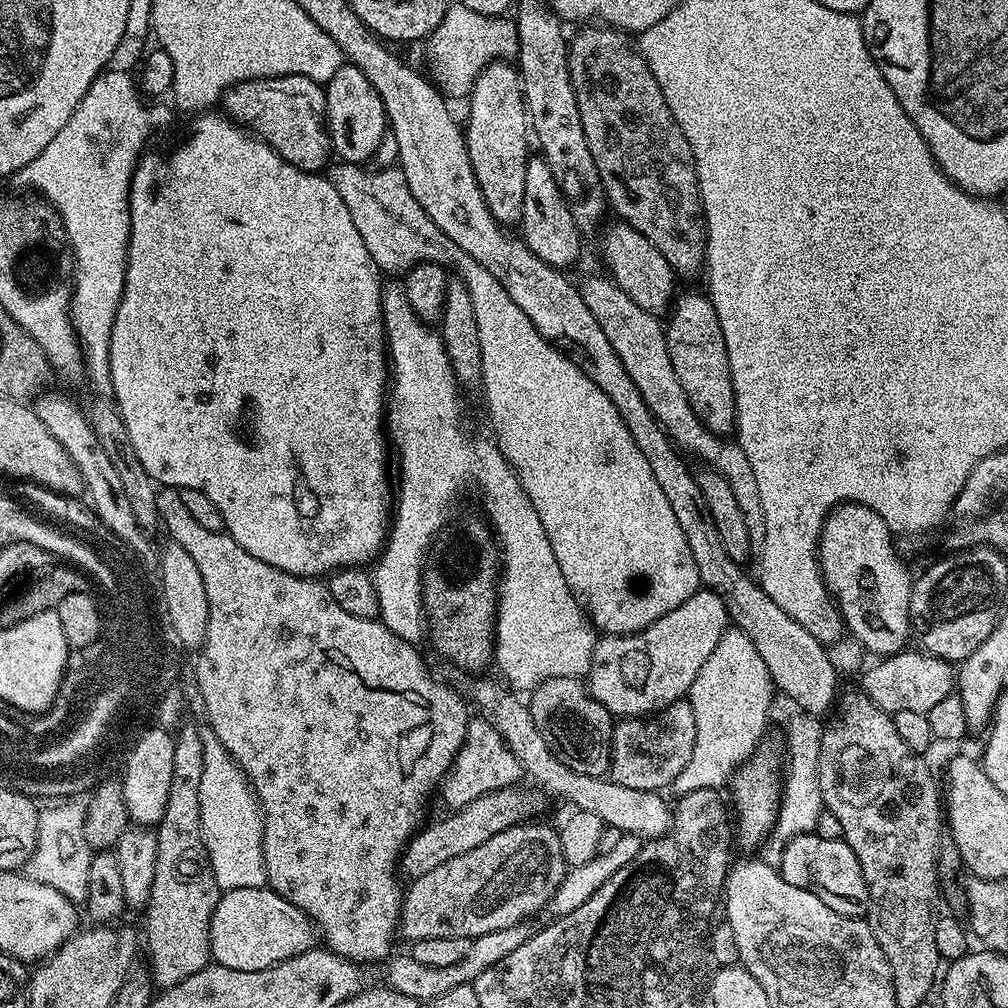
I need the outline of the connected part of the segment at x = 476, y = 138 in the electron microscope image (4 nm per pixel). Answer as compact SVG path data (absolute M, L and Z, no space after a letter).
M497 62L488 64L480 72L480 77L474 82L468 103L468 124L464 128L464 141L468 147L468 157L474 170L474 178L478 178L478 186L482 190L482 198L486 198L486 206L490 214L501 226L520 224L526 198L526 166L530 159L528 140L530 144L530 121L528 109L524 107L524 86L519 71L511 68L511 63Z

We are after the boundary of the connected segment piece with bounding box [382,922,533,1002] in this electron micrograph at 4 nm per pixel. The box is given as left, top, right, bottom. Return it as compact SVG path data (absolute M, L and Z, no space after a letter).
M521 922L506 930L494 930L490 934L475 937L470 950L466 950L466 958L462 958L462 962L454 962L454 966L442 966L441 968L422 966L422 962L415 960L411 954L393 955L383 961L383 983L410 998L430 1002L434 998L438 998L438 994L446 994L446 990L454 990L454 986L472 984L478 978L478 974L482 974L482 970L488 970L490 966L494 966L494 962L514 954L514 950L518 950L518 946L522 946L522 942L526 942L532 936L533 929L527 928L526 925L527 923Z

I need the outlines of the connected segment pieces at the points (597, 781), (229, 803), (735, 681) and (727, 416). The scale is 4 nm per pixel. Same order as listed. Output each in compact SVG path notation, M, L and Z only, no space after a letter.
M457 667L448 668L448 676L446 680L451 687L455 688L461 696L467 698L474 705L483 719L489 720L494 726L494 730L498 730L498 734L502 734L502 738L506 742L508 749L514 754L514 758L518 758L523 775L528 776L533 780L533 785L538 784L540 787L545 788L554 796L565 800L566 803L572 804L573 809L589 812L590 814L598 814L598 818L602 818L602 822L609 828L617 828L620 833L630 832L635 836L643 838L645 841L651 842L661 836L667 836L669 828L674 823L674 812L663 800L659 791L650 790L636 790L630 789L627 786L618 785L611 778L604 776L591 776L590 774L578 774L578 770L570 770L570 766L566 766L566 762L562 762L560 757L552 751L552 747L546 742L546 738L542 738L542 734L538 730L538 726L534 726L534 718L532 717L532 709L527 703L524 704L513 694L503 683L495 684L492 680L476 680L475 675L469 674L465 671L459 670Z
M208 730L204 737L204 769L200 783L200 805L202 806L202 838L208 851L208 861L216 875L221 890L229 888L262 888L268 883L266 866L264 865L264 821L260 805L252 791L244 771L234 762L234 758L218 742L215 734Z
M735 626L729 627L718 638L718 646L714 646L710 658L702 662L702 670L698 670L698 678L694 678L686 697L694 710L696 735L690 762L670 787L677 797L694 790L720 790L731 781L761 747L760 739L768 728L772 692L774 685L762 654L754 650L754 642L750 642L746 633Z
M703 291L683 292L675 299L666 320L664 337L670 354L670 366L674 366L678 382L682 382L682 390L686 390L686 398L694 414L698 414L698 418L715 436L727 437L736 426L736 403L722 326L711 299Z

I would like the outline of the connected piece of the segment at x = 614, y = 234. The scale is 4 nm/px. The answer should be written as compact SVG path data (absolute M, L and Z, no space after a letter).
M616 222L608 232L608 264L612 267L611 280L626 294L630 294L630 298L634 298L642 310L657 318L669 311L678 292L678 277L672 271L670 262L666 262L666 258L658 254L654 245L642 234L638 234L638 230L629 224Z

